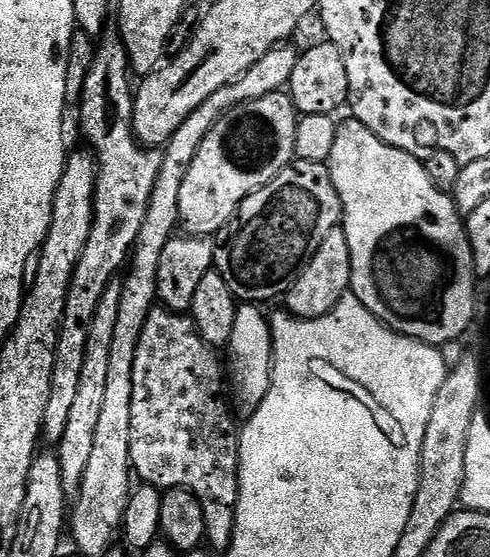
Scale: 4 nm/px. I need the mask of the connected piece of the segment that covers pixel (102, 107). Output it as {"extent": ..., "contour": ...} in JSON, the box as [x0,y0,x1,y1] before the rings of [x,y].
{"extent":[42,23,163,443],"contour":[[[109,23],[104,26],[103,36],[99,38],[96,47],[96,58],[90,67],[90,75],[86,75],[84,84],[84,98],[81,99],[78,112],[80,112],[80,125],[84,128],[84,137],[88,140],[87,148],[93,157],[96,158],[96,190],[94,191],[94,215],[92,216],[92,226],[90,227],[90,239],[86,239],[86,251],[82,251],[82,259],[78,259],[78,267],[74,267],[74,279],[70,279],[70,291],[66,295],[66,307],[64,308],[64,318],[60,321],[60,338],[56,344],[56,358],[54,359],[54,375],[50,383],[50,403],[46,403],[46,415],[44,416],[44,427],[42,430],[43,440],[51,443],[58,443],[62,439],[62,431],[66,431],[66,422],[70,416],[70,410],[74,404],[74,395],[78,391],[78,382],[82,375],[82,363],[86,360],[86,342],[90,339],[90,326],[94,324],[94,311],[98,311],[98,303],[102,299],[102,291],[106,291],[109,283],[125,268],[129,260],[131,251],[136,245],[138,231],[142,231],[142,219],[146,219],[146,207],[150,203],[150,191],[154,191],[154,183],[158,183],[158,171],[162,171],[163,152],[156,147],[145,147],[137,141],[132,133],[132,99],[134,96],[133,82],[128,82],[130,78],[130,66],[128,63],[128,52],[124,46],[115,24]]]}

